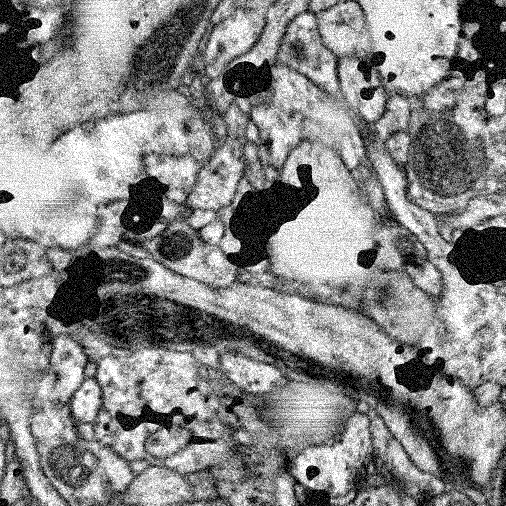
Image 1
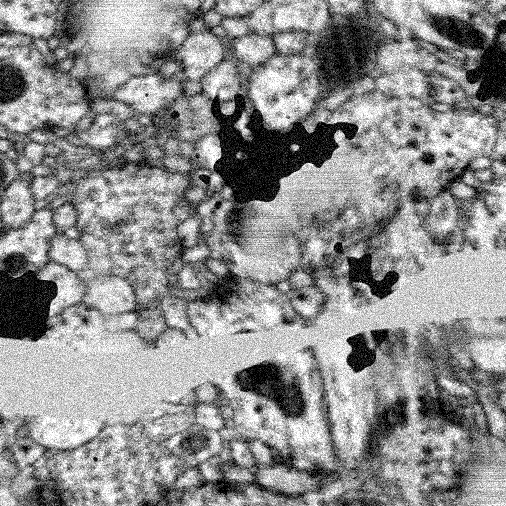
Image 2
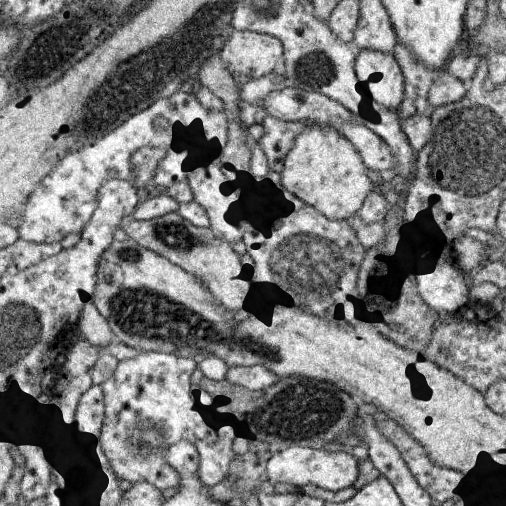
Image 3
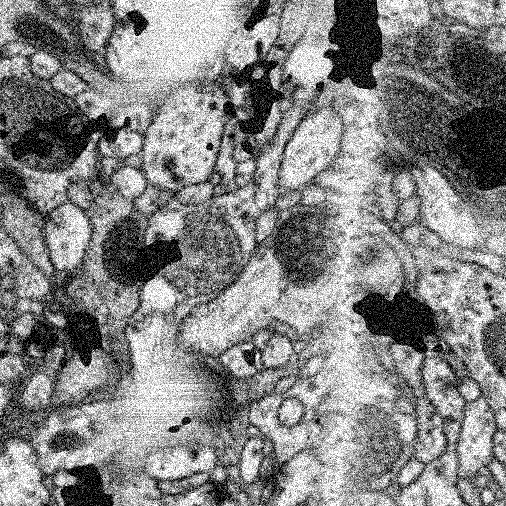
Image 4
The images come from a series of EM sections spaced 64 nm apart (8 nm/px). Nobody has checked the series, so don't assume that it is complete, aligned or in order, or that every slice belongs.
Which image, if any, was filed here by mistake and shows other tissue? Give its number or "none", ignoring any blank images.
2

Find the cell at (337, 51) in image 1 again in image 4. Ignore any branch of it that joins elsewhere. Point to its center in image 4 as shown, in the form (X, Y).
(132, 1)

